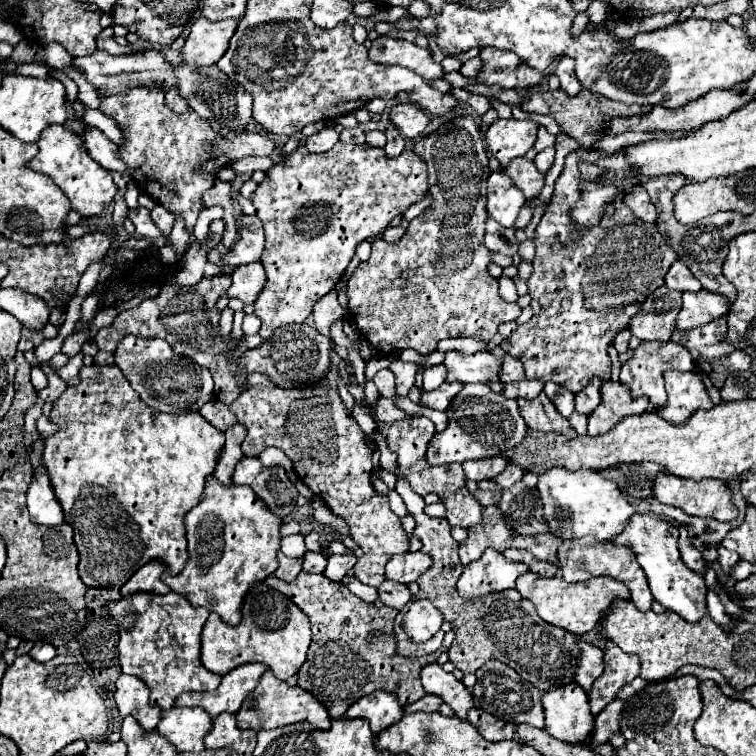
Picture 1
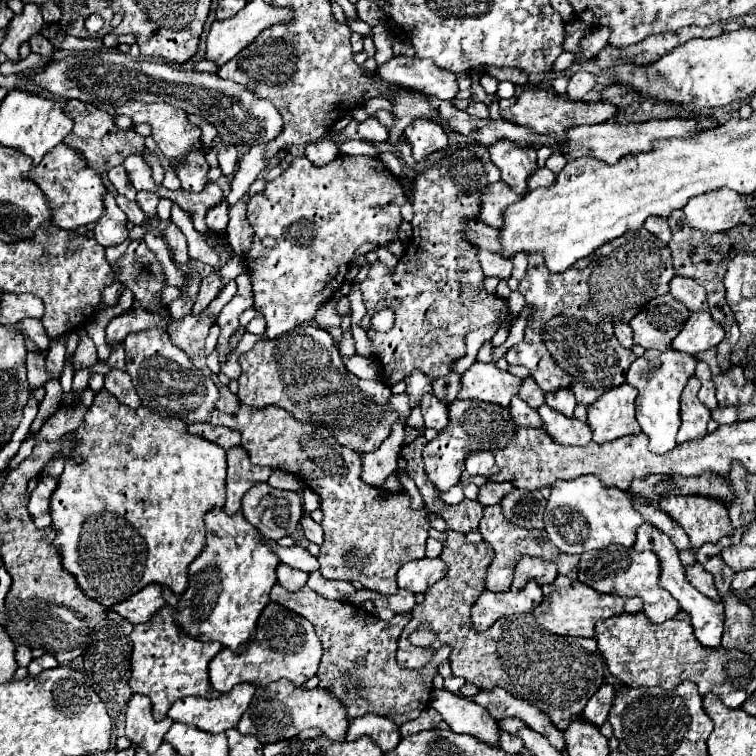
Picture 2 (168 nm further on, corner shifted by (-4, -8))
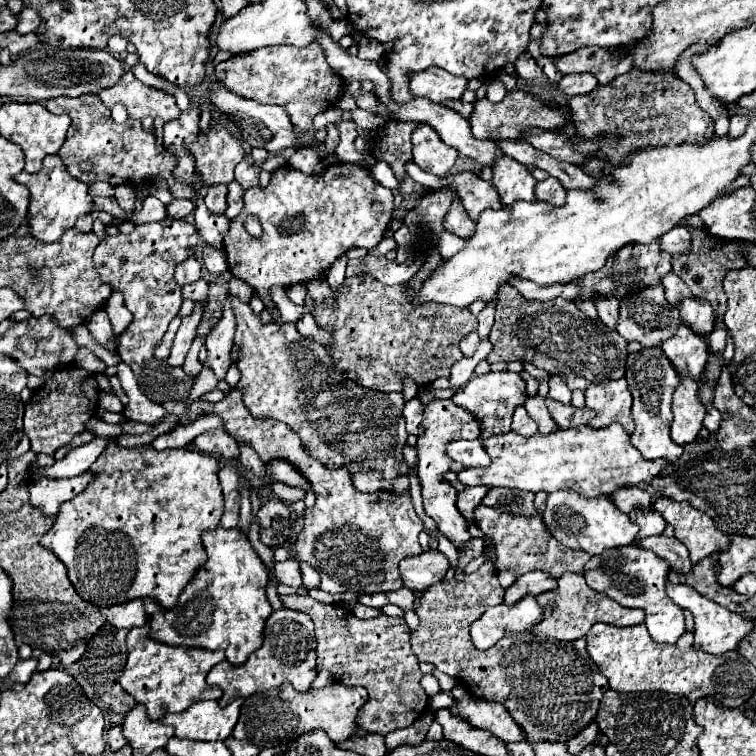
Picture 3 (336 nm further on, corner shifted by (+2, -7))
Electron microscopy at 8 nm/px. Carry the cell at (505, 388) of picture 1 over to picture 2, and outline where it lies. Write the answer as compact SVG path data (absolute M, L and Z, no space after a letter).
M514 396L514 402L510 402L510 414L518 426L542 426L542 420L538 418L536 410L530 408L526 402L522 402L518 396Z

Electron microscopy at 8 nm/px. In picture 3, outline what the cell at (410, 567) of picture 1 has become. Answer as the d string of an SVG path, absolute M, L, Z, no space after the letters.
M428 549L420 555L404 557L398 567L404 579L404 587L412 591L424 591L444 579L446 571L450 569L450 563L446 555L442 555L438 549Z

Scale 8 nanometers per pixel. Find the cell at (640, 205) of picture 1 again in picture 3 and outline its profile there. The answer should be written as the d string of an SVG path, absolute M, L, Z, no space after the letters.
M672 227L668 233L660 237L660 241L662 241L662 249L672 255L688 253L688 249L692 247L692 237L686 227Z

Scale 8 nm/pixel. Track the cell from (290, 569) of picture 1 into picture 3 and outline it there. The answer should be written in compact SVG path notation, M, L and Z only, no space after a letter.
M296 559L276 563L274 565L274 575L276 575L278 583L290 585L290 587L302 587L302 573L300 573L300 565L298 565Z

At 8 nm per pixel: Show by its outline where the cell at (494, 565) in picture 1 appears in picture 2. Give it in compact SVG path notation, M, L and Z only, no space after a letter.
M530 580L530 584L526 584L518 592L508 590L508 592L496 594L496 592L484 590L478 596L478 602L474 602L474 608L472 608L474 628L478 632L484 632L498 618L510 616L510 614L530 612L534 606L538 606L538 602L542 602L542 590L534 580Z

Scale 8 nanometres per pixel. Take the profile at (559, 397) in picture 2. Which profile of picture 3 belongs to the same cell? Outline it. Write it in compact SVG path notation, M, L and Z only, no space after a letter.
M556 375L550 377L550 393L548 393L548 397L556 399L556 401L562 401L562 403L566 403L566 405L570 403L570 389L568 389L568 385L564 383L562 377L556 377Z

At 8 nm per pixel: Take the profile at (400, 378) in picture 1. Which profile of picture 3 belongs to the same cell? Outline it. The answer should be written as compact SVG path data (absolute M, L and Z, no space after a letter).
M356 473L352 475L352 485L362 493L374 493L382 489L382 477L380 473Z

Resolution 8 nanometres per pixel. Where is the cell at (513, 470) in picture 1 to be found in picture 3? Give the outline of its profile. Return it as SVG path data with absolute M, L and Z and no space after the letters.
M466 487L464 491L458 493L458 511L462 513L462 517L470 523L474 523L474 509L482 503L484 495L486 495L488 487Z

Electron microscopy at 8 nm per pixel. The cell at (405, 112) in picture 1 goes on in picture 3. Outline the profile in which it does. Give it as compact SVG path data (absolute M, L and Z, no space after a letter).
M420 125L412 133L412 143L414 143L414 147L412 147L414 163L428 173L446 175L458 159L456 149L444 145L444 141L440 141L438 133L428 125Z

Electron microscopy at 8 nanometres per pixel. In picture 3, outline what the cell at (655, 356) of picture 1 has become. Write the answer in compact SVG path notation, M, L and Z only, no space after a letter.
M650 347L650 349L642 349L638 353L628 355L626 381L634 397L632 417L636 423L636 431L632 433L632 445L642 453L644 459L668 459L668 463L674 465L684 453L684 447L672 443L670 439L670 421L672 421L670 403L672 403L672 393L680 383L678 373L668 363L660 347Z

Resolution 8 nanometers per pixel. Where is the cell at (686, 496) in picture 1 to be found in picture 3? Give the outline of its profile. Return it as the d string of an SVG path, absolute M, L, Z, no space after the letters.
M658 497L652 503L652 509L660 511L664 521L674 527L676 539L688 547L694 565L704 557L722 553L730 545L730 539L714 525L714 521L706 513L686 505L686 501L676 503L668 497Z

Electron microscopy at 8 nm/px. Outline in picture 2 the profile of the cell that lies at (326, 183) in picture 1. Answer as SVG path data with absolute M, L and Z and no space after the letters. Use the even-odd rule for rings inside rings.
M340 154L326 166L314 166L308 158L294 158L290 166L266 188L250 196L248 200L248 222L254 228L254 244L248 252L246 266L252 272L254 288L254 310L266 318L266 338L276 338L300 324L314 320L320 306L324 306L344 284L350 260L362 244L386 246L390 244L402 224L402 206L408 202L404 186L390 176L392 172L382 164L380 158L372 156L344 156ZM262 238L274 238L276 246L262 246Z

